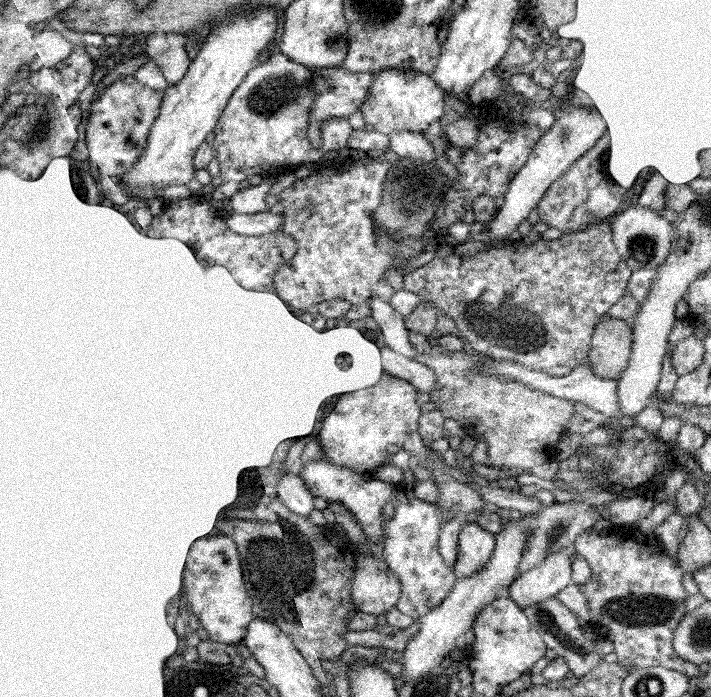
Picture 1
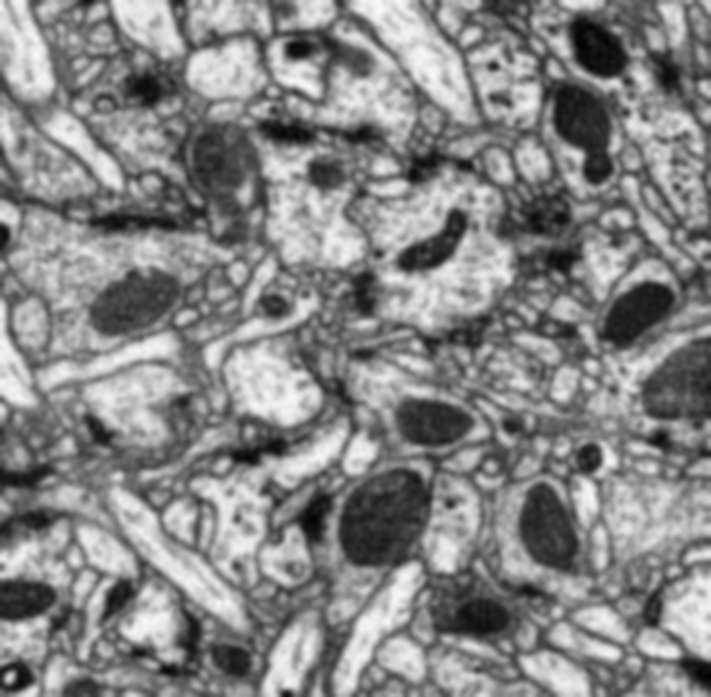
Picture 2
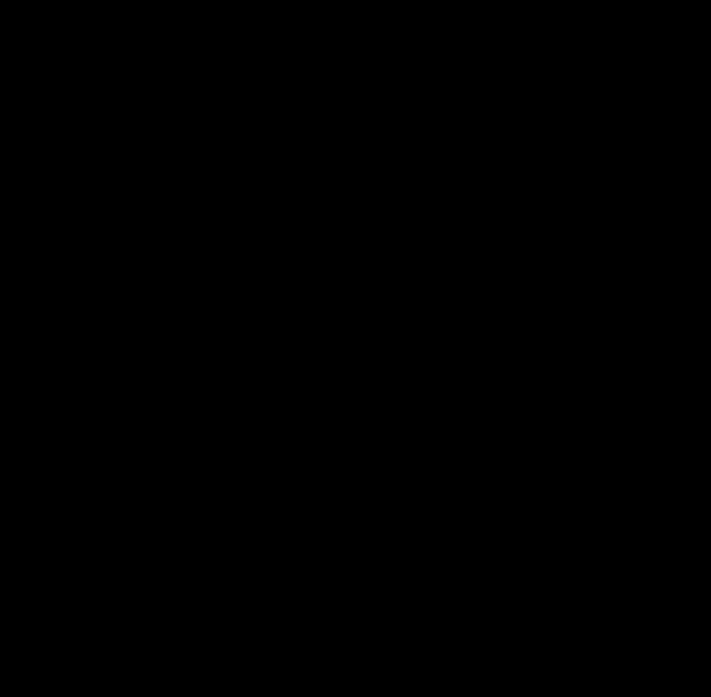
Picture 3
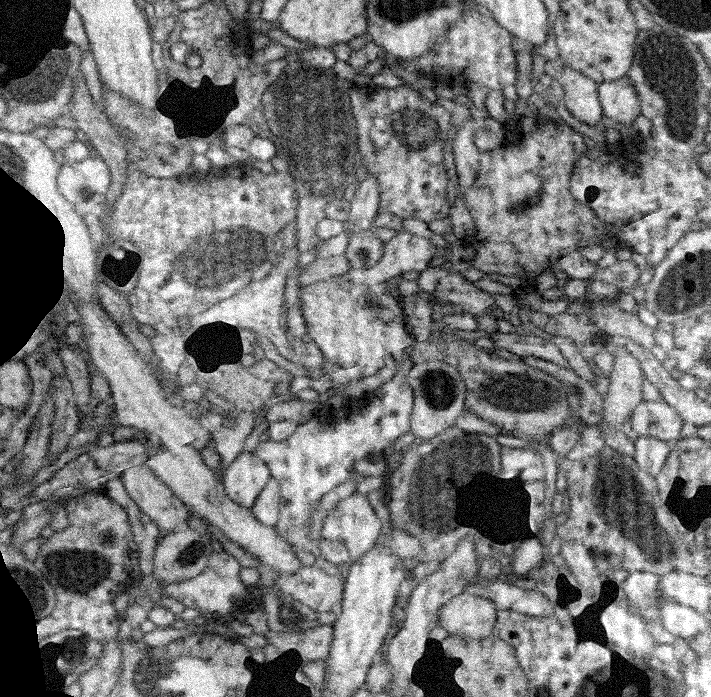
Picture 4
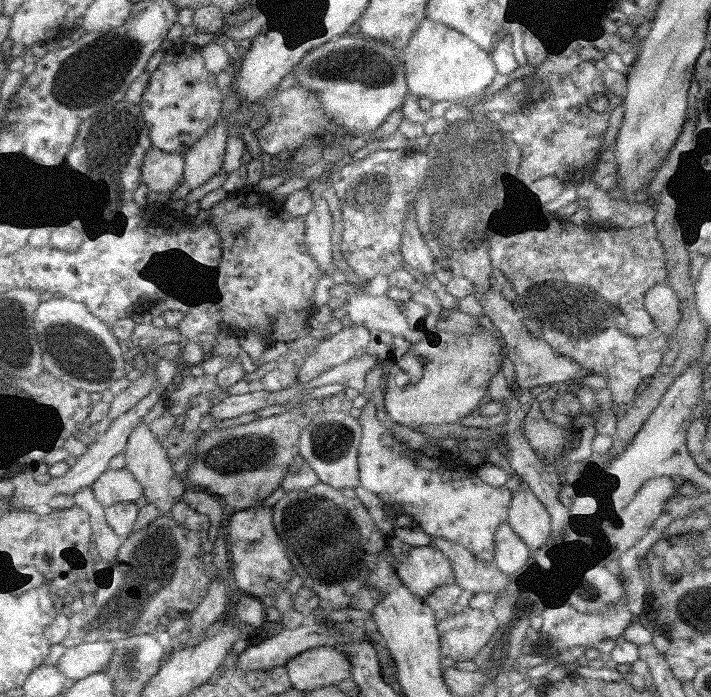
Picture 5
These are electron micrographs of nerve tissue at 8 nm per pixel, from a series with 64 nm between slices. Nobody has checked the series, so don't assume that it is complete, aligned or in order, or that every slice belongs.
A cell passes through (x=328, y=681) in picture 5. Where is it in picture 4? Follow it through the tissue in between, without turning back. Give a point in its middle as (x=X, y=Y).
(x=470, y=616)

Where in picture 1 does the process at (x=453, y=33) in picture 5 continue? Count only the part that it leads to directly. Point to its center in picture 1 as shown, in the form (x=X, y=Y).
(x=401, y=100)

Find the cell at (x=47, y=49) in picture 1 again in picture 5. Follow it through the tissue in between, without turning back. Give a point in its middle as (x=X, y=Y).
(x=109, y=12)

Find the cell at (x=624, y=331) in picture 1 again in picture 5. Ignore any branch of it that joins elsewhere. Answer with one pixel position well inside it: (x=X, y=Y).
(x=663, y=303)

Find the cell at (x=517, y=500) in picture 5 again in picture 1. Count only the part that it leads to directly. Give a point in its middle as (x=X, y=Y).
(x=477, y=546)

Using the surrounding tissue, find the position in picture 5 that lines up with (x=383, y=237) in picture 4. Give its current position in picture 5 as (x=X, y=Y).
(x=406, y=299)

